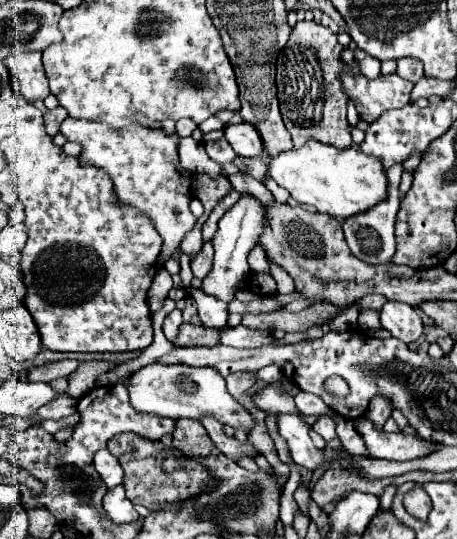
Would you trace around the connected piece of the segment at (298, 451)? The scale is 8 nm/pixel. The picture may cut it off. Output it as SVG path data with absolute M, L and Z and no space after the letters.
M276 414L276 424L278 434L288 442L292 460L296 464L316 470L324 462L322 452L312 444L312 438L308 436L310 426L300 414Z

